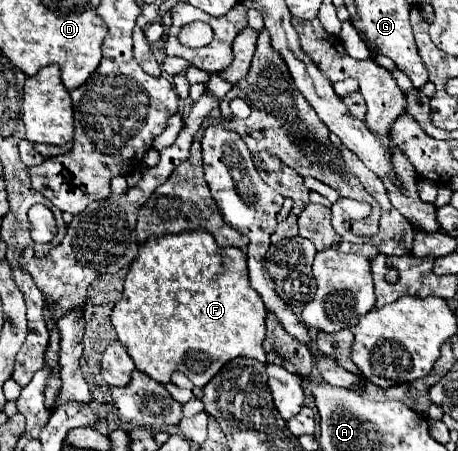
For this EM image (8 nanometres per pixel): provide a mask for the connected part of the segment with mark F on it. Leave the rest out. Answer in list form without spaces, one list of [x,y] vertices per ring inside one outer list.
[[[195,230],[149,238],[141,244],[139,256],[133,260],[129,274],[125,276],[123,298],[111,312],[111,324],[137,370],[149,374],[161,384],[167,384],[171,372],[179,370],[189,376],[195,386],[203,388],[229,360],[237,356],[249,356],[265,362],[265,316],[267,310],[263,300],[249,286],[245,254],[233,246],[219,248],[207,230]]]

